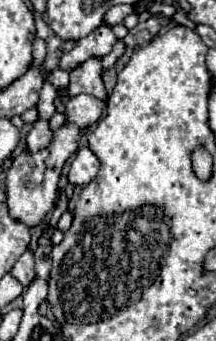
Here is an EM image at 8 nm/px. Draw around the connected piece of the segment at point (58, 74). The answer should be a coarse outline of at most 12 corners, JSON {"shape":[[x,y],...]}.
{"shape":[[60,68],[45,73],[57,90],[69,84],[69,73]]}

